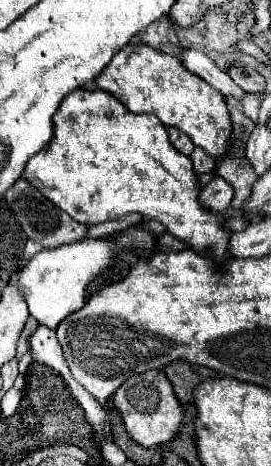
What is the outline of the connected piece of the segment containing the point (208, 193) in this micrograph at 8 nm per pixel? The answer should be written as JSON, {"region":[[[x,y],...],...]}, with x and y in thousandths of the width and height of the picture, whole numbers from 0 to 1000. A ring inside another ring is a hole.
{"region":[[[790,382],[738,416],[738,429],[760,446],[819,459],[841,451],[856,425],[863,425],[863,403],[827,382]]]}

